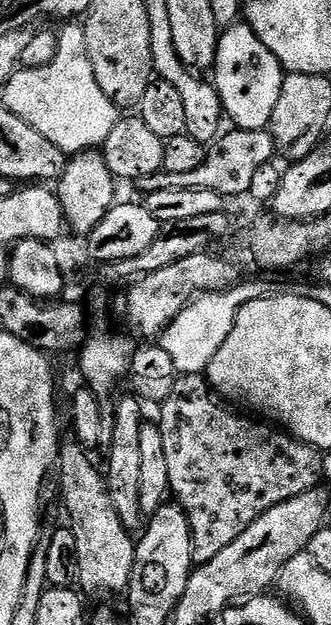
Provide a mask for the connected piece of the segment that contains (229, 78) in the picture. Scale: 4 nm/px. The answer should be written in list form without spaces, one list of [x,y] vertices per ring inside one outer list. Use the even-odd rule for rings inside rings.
[[[234,24],[224,27],[217,39],[217,55],[211,67],[211,82],[221,98],[224,117],[229,118],[239,130],[264,130],[271,120],[271,112],[275,112],[275,104],[279,100],[279,92],[283,88],[283,80],[287,71],[255,36],[255,32],[247,24]]]

